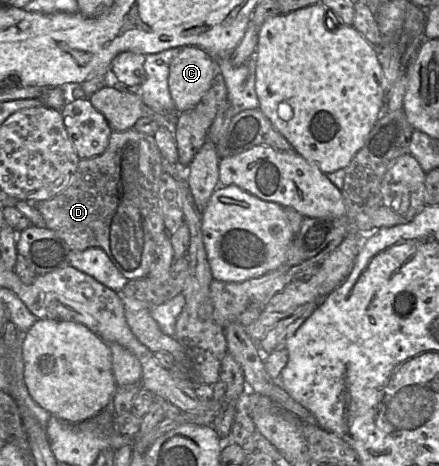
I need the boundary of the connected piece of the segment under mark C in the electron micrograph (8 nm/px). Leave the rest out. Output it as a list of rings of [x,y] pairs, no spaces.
[[[185,46],[170,64],[169,90],[176,112],[192,110],[207,94],[217,72],[215,59],[204,49]]]

